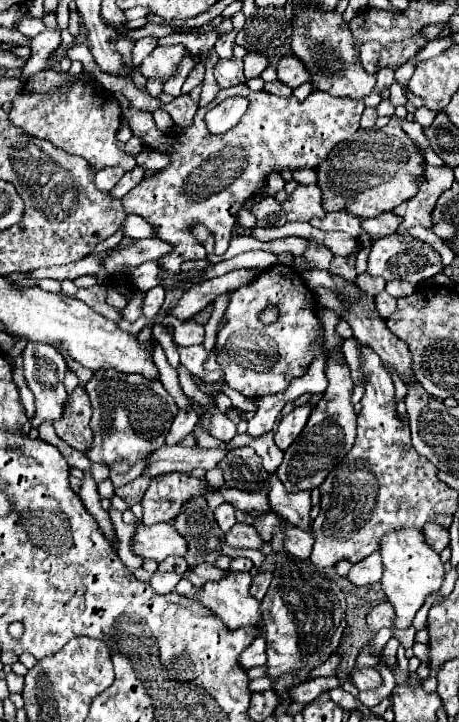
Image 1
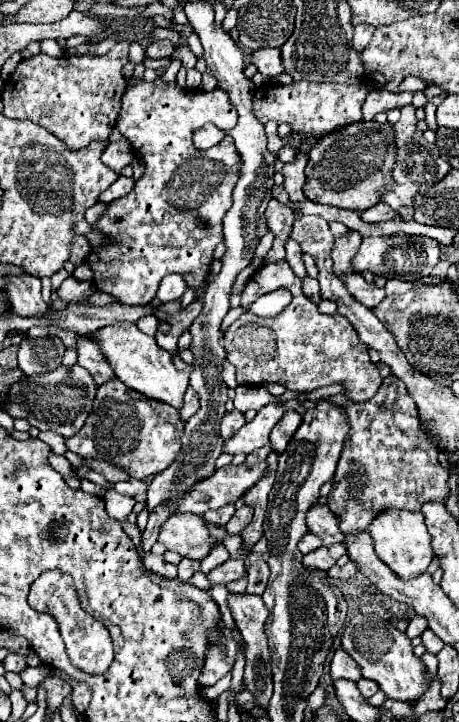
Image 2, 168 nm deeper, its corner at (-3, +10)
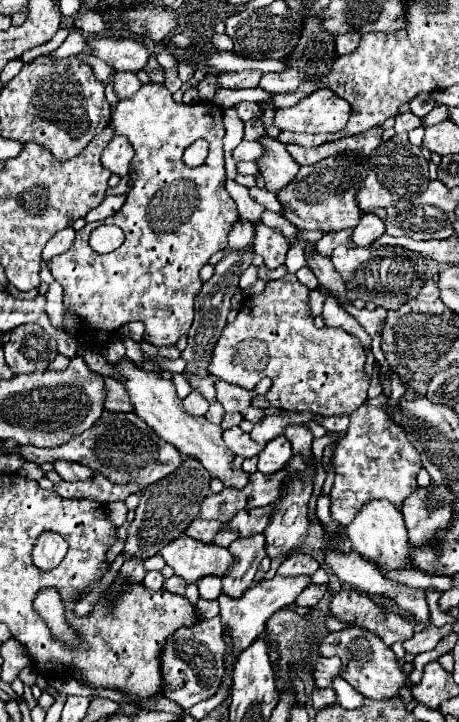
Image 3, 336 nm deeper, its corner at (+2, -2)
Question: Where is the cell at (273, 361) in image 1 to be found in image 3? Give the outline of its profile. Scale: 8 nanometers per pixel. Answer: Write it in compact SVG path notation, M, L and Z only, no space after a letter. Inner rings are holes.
M295 274L269 280L261 294L249 296L235 322L223 328L213 348L209 372L217 378L253 390L261 378L271 378L267 394L257 394L253 406L311 410L321 416L351 414L367 400L369 380L363 374L365 352L351 334L339 328L315 328L309 312L309 288Z

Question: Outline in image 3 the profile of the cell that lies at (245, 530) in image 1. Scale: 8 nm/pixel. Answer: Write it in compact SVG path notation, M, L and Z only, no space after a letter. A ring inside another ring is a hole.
M271 506L253 508L253 510L243 510L243 512L239 512L239 514L231 520L231 528L237 530L241 538L259 534L259 532L265 530L265 526L267 526L267 522L269 522L269 514L271 514Z

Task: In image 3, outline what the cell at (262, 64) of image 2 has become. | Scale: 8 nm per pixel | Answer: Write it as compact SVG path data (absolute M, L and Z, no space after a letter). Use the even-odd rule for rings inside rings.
M243 70L243 72L225 72L219 76L219 84L225 88L255 88L261 80L263 72L251 72L251 70Z

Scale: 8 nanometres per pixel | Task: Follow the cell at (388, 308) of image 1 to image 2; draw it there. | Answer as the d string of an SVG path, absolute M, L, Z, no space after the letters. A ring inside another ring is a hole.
M346 274L344 278L342 278L342 282L344 282L344 286L348 288L348 292L358 300L358 302L362 302L364 306L368 306L368 308L374 308L376 304L380 304L382 302L382 298L384 298L384 290L382 288L378 288L376 284L368 284L360 274Z

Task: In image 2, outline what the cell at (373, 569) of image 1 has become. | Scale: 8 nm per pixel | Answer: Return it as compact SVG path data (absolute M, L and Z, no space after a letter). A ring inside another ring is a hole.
M348 562L344 566L332 566L326 572L328 578L352 578L354 574L356 574L356 564L352 564L352 562Z

